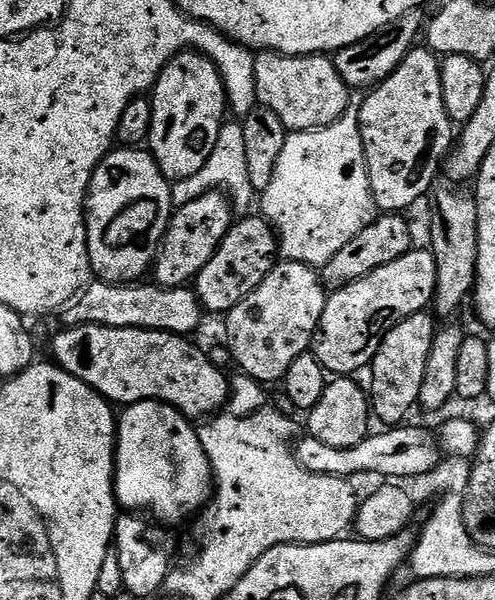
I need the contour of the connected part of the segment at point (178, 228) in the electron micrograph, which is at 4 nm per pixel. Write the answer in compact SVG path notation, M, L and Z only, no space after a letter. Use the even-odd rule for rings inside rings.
M213 190L199 196L199 200L191 200L186 206L174 209L151 267L152 277L157 277L154 278L156 285L189 286L196 279L198 272L211 260L211 256L215 256L219 244L233 226L235 215L228 200L230 201L222 191Z

